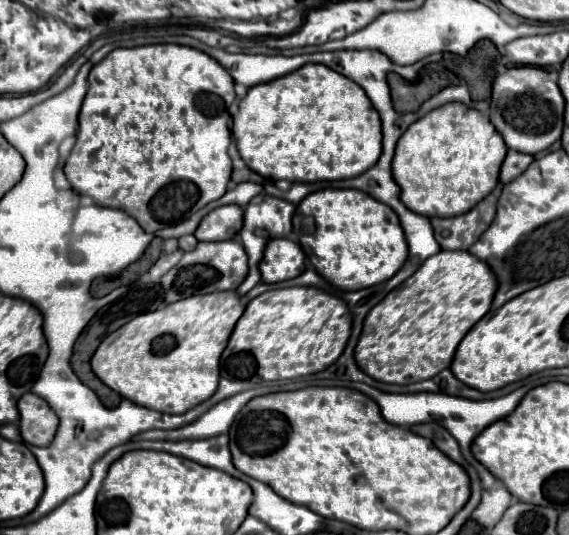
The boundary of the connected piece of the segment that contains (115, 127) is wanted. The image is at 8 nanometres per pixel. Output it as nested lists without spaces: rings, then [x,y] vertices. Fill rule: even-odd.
[[[180,44],[116,48],[90,70],[88,84],[90,88],[78,114],[80,128],[76,134],[76,144],[64,166],[64,174],[78,194],[90,196],[94,204],[124,210],[136,218],[144,230],[156,232],[172,222],[182,220],[200,200],[200,196],[204,208],[208,202],[218,200],[226,192],[232,176],[232,158],[228,156],[228,108],[236,94],[232,76],[228,70],[224,70],[224,66],[220,66],[220,62],[196,48]],[[158,194],[162,202],[158,202],[160,206],[154,212],[154,198]],[[166,202],[172,206],[170,210],[178,210],[170,212],[172,218],[168,218],[168,222],[162,220],[166,218],[162,216],[162,212],[168,208]]]

